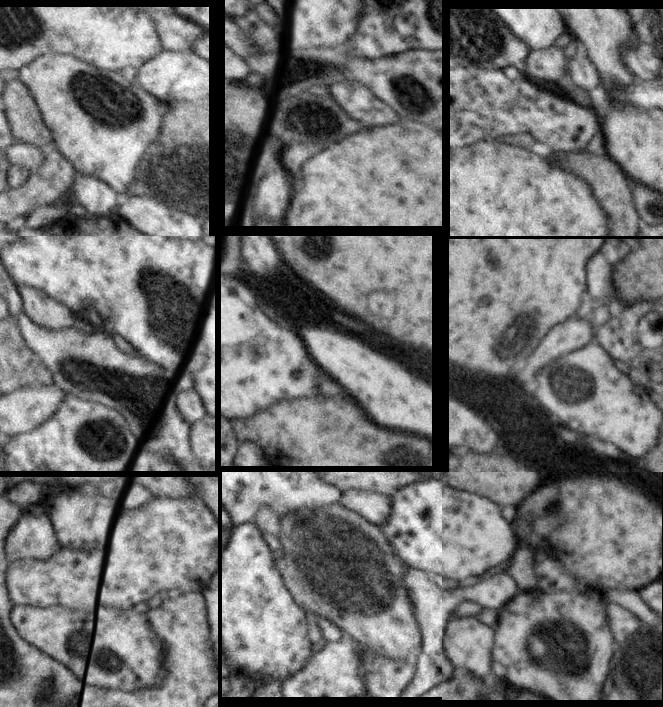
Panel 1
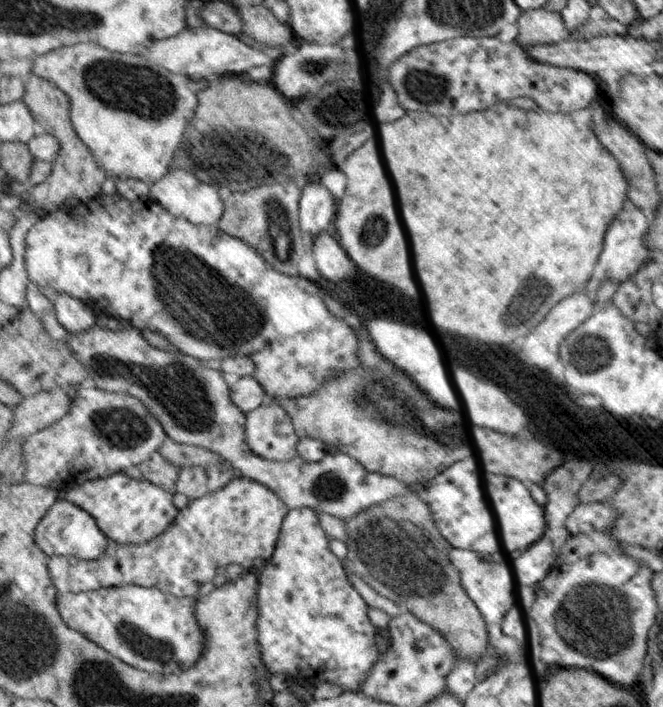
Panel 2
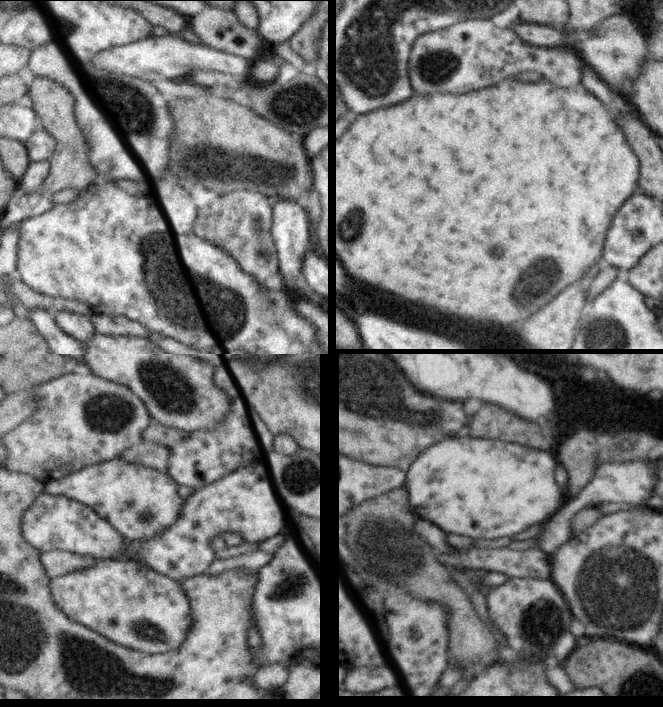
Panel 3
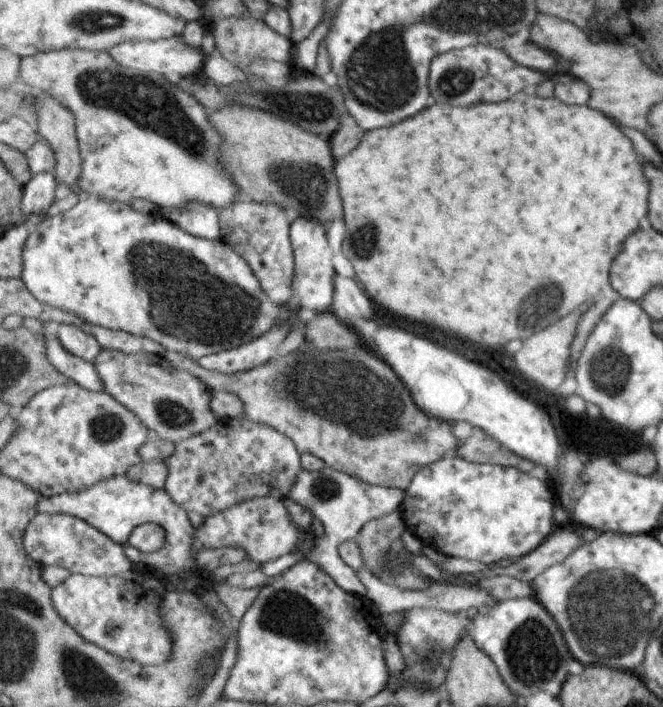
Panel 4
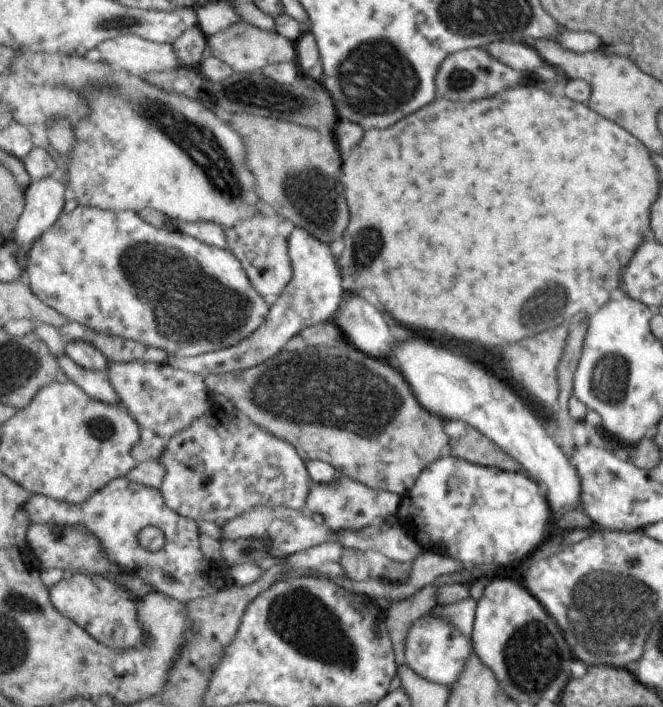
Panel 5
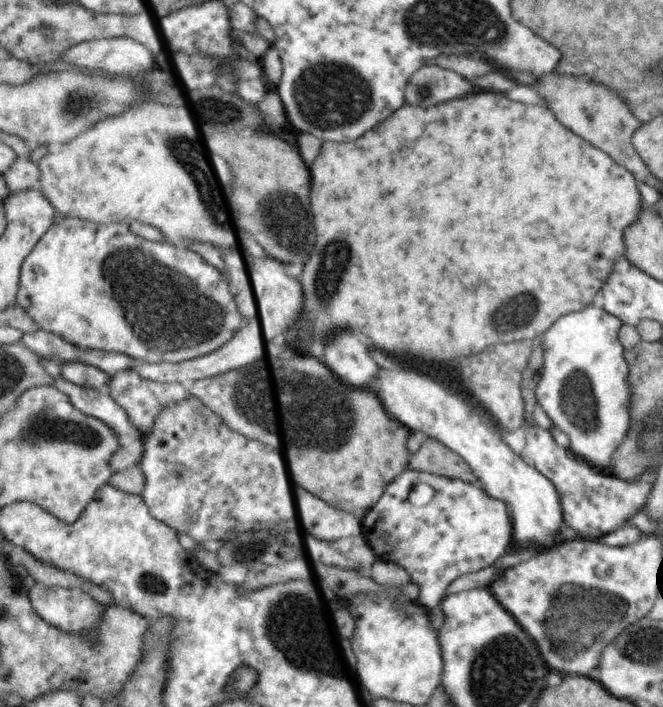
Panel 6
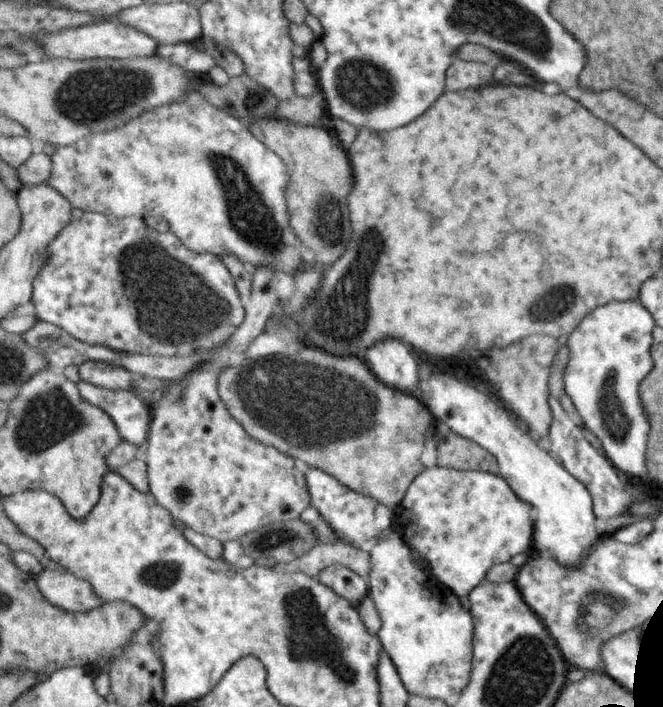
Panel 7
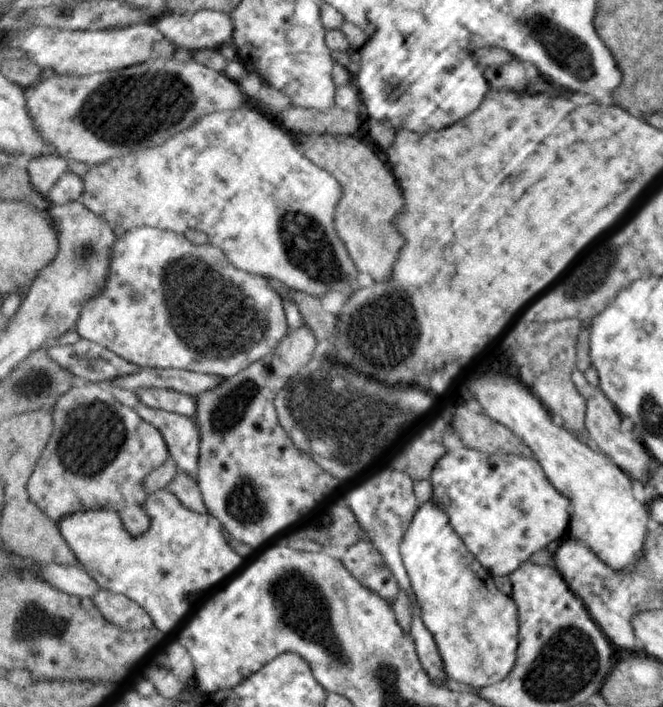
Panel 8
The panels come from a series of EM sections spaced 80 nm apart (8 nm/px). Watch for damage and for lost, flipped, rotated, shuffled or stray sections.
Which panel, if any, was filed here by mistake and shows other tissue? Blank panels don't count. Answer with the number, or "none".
none

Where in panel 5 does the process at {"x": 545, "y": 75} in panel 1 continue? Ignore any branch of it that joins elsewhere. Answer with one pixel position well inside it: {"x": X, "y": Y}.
{"x": 621, "y": 93}

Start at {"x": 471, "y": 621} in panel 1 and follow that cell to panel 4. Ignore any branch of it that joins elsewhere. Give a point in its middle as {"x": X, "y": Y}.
{"x": 527, "y": 643}

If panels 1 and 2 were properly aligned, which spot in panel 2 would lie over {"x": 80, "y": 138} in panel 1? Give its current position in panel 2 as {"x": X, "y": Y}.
{"x": 103, "y": 123}

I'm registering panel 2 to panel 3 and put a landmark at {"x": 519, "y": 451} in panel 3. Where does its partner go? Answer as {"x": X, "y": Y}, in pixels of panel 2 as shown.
{"x": 500, "y": 479}

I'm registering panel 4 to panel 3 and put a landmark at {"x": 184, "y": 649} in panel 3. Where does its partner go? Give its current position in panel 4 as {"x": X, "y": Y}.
{"x": 178, "y": 668}

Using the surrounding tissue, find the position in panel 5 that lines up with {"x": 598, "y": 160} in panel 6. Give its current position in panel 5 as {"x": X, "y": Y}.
{"x": 631, "y": 149}

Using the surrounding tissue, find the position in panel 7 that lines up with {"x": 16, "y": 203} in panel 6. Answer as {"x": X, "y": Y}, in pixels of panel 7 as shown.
{"x": 31, "y": 191}

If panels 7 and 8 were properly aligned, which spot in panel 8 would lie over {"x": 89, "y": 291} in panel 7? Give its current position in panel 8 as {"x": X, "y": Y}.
{"x": 129, "y": 304}

